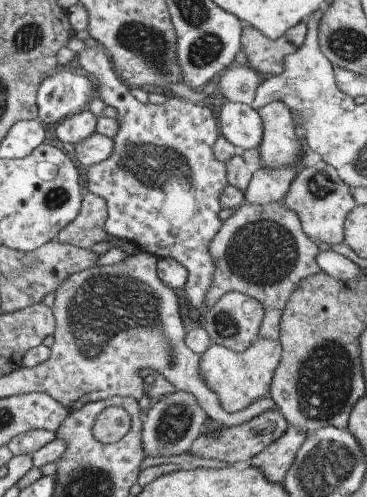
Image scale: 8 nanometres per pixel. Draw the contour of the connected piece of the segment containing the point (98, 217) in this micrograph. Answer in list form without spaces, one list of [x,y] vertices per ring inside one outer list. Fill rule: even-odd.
[[[90,192],[82,198],[76,217],[57,233],[56,241],[79,248],[90,248],[94,243],[110,238],[119,250],[124,250],[127,257],[138,251],[133,243],[126,243],[108,236],[103,231],[103,221],[107,217],[105,201]]]

